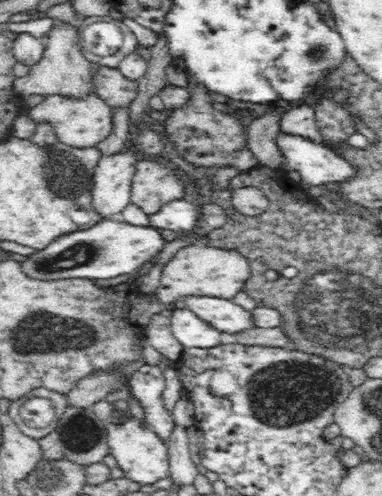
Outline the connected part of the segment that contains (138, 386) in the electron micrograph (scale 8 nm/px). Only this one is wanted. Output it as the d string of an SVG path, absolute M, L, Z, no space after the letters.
M147 364L140 366L128 382L130 394L144 409L145 422L162 442L166 442L175 428L175 422L164 407L163 391L166 382L161 367Z

